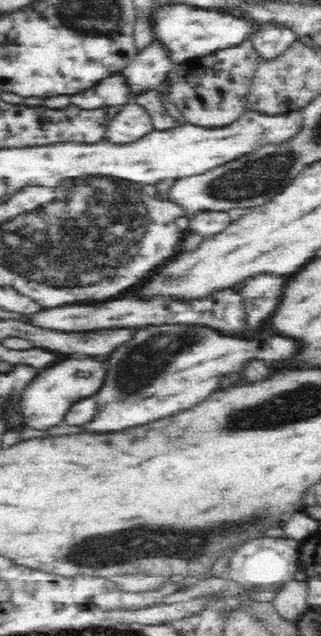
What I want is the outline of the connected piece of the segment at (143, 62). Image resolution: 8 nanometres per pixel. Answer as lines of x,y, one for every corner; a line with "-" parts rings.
157,38
145,49
138,50
138,54
122,72
132,95
135,96
149,88
158,88
166,75
176,66
171,59
173,58
170,51

